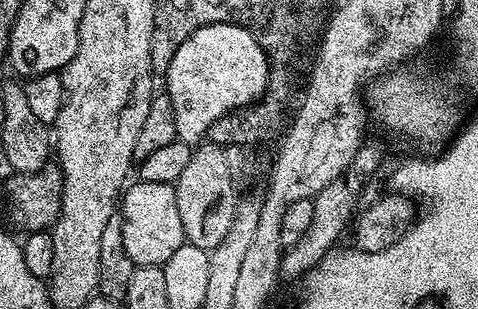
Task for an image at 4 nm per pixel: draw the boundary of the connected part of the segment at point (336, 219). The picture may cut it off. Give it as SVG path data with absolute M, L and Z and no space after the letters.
M363 145L356 153L353 169L347 171L336 181L326 183L324 189L320 189L320 193L314 196L314 213L312 215L312 225L308 225L308 233L304 233L304 237L300 242L289 244L282 252L278 273L283 280L301 280L304 275L313 272L329 256L326 254L333 249L334 242L342 235L342 230L345 227L347 230L351 217L355 214L356 206L354 207L354 205L358 201L358 194L362 191L362 175L372 174L381 163L381 149Z

